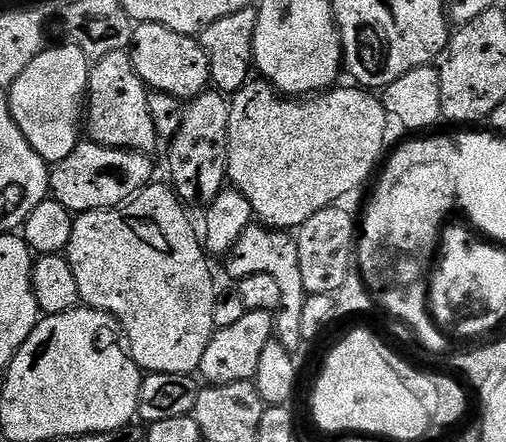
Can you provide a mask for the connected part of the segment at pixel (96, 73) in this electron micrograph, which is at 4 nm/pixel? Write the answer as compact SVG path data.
M129 52L97 58L90 67L88 104L84 109L84 129L89 140L108 149L153 154L153 149L160 145L160 138L148 111L150 96L146 84L134 70L134 62Z

